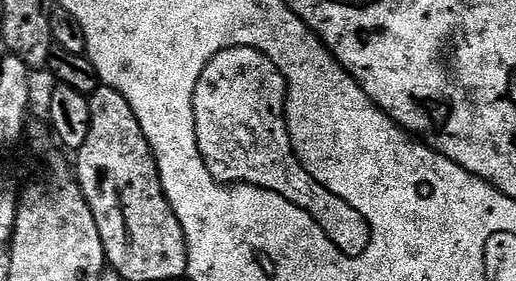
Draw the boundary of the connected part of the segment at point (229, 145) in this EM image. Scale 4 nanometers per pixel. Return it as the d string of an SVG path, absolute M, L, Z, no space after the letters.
M223 47L208 61L208 65L200 73L198 82L192 87L192 114L196 121L196 137L198 138L198 148L202 154L202 159L206 163L206 168L210 170L210 174L223 185L245 185L251 189L259 191L271 191L272 193L280 193L280 197L284 197L288 201L292 201L300 209L304 209L314 220L320 225L320 229L324 229L324 233L335 243L338 248L346 255L361 255L364 250L364 244L368 239L368 228L363 215L352 205L348 205L342 200L342 196L332 193L324 185L320 185L320 181L316 181L308 173L308 169L304 169L304 165L298 159L298 155L294 151L294 142L290 140L289 125L286 124L286 79L280 73L278 66L268 58L263 51L257 51L255 47Z

